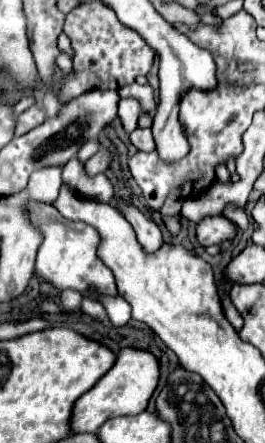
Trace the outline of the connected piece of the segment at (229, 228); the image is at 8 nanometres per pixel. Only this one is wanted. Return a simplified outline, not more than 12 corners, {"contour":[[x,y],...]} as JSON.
{"contour":[[206,217],[196,225],[202,247],[218,245],[236,235],[226,217]]}

